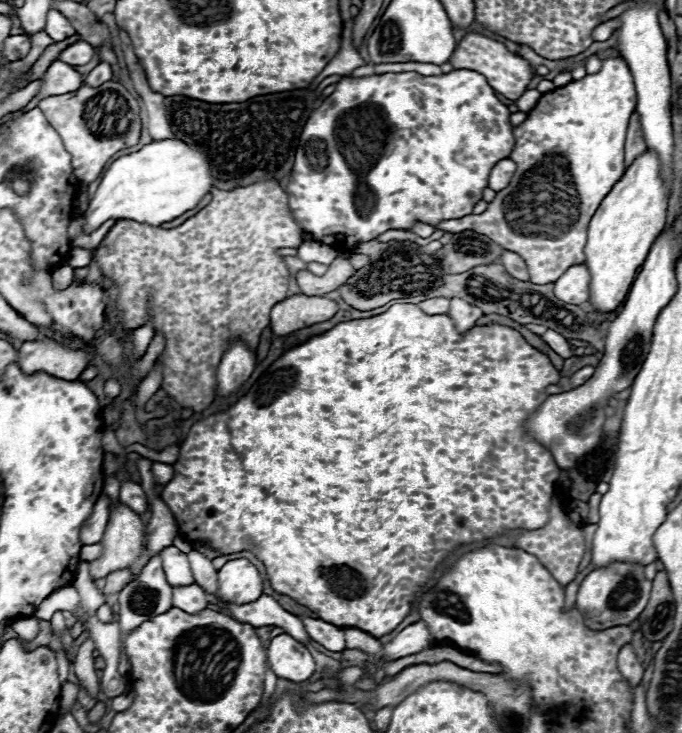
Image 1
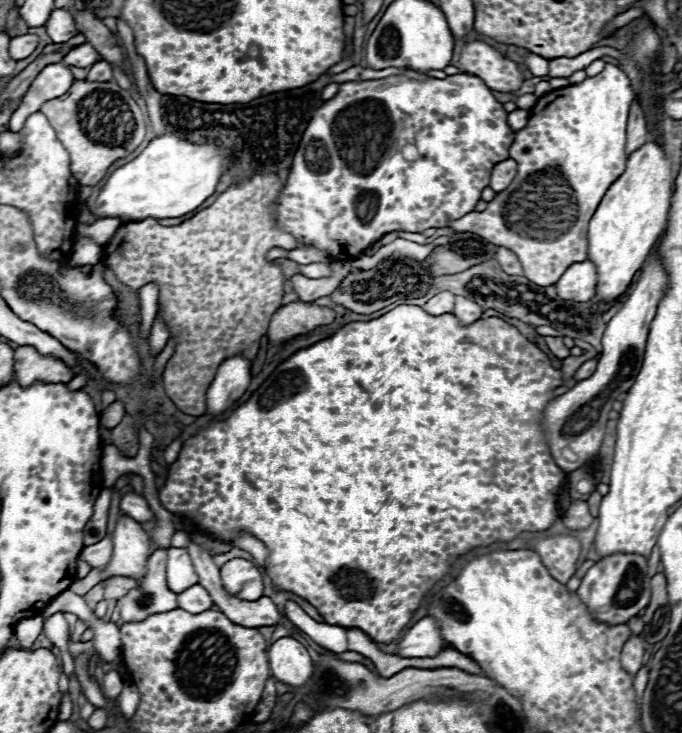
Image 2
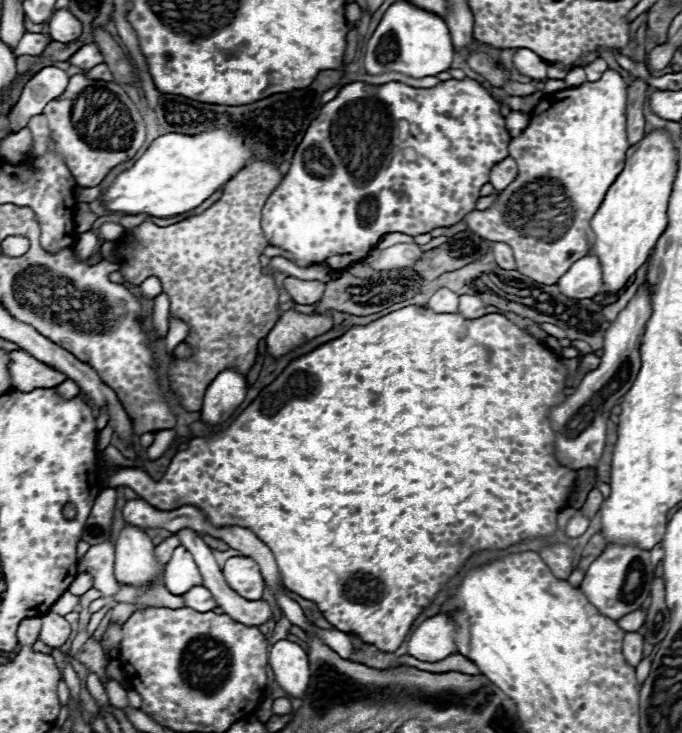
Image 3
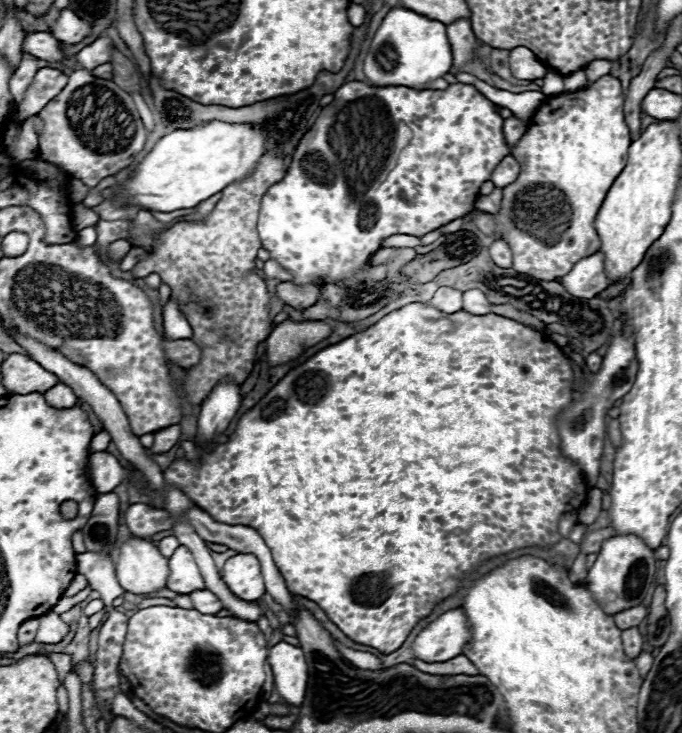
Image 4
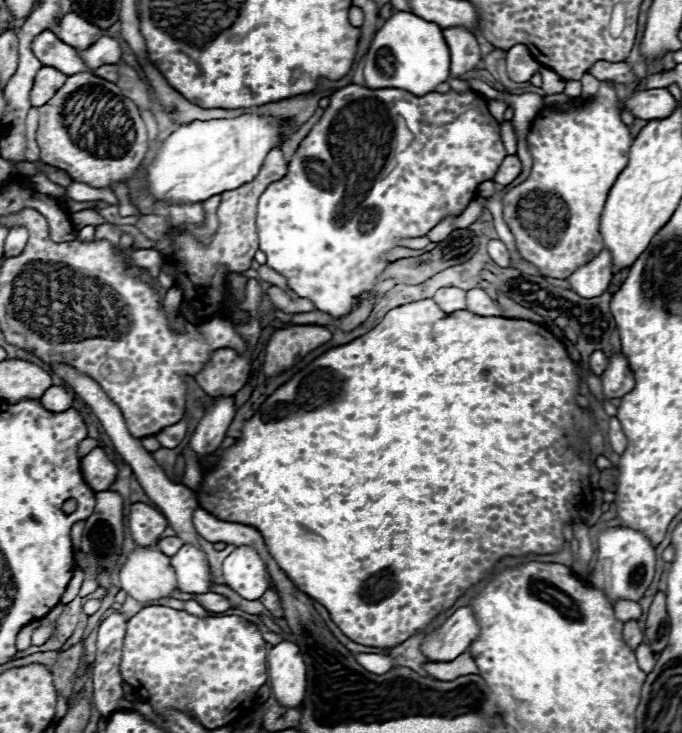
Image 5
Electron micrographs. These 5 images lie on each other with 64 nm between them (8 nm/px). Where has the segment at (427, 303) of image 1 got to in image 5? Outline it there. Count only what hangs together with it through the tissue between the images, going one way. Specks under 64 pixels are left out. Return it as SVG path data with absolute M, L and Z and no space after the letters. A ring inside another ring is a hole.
M440 288L434 296L434 302L444 310L444 312L456 312L466 308L466 290L462 288Z

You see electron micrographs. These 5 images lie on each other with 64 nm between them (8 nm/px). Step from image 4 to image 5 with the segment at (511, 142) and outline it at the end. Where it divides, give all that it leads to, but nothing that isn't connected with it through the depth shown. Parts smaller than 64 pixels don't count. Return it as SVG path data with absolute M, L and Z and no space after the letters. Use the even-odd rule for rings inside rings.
M504 122L502 124L502 140L504 140L504 148L508 154L516 152L516 134L512 130L512 122Z

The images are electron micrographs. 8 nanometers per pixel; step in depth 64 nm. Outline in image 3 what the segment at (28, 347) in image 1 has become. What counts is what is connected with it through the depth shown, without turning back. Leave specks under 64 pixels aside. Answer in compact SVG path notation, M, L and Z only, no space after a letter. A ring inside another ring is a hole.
M24 350L10 352L8 374L10 374L10 386L22 392L30 392L34 388L54 388L66 380L64 374L38 362Z

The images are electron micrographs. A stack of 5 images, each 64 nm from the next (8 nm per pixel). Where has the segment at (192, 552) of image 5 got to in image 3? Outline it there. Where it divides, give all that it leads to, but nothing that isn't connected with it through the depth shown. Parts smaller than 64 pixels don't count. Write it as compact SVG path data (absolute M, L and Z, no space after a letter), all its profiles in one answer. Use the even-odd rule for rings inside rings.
M178 546L172 554L172 560L166 564L164 584L172 594L186 594L186 590L202 584L202 576L184 546Z

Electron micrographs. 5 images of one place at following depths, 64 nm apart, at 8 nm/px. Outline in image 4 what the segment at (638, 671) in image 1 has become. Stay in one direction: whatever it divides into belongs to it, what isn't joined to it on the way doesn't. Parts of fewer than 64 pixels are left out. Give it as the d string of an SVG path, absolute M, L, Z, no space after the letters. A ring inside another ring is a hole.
M630 628L630 630L624 630L622 632L622 642L624 642L624 650L630 658L636 658L642 650L642 644L644 644L644 638L642 634L638 632L638 628Z

